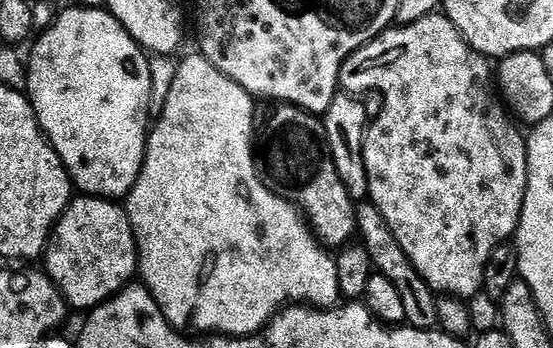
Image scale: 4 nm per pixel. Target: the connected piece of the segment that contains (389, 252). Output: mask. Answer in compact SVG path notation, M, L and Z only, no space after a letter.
M367 199L357 206L356 216L358 218L356 233L359 238L362 236L360 245L371 257L373 268L396 286L400 300L404 302L406 325L412 329L434 329L438 323L438 297L430 284L411 267L408 255L402 257L404 253L398 253L400 243L394 245L394 236L388 223L384 223L384 215L380 215L378 208Z

